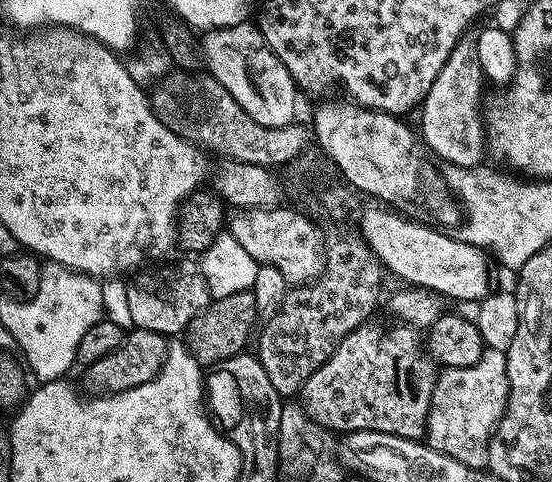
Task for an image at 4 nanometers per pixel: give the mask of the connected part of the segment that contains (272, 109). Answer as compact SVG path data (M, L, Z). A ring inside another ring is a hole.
M252 21L240 22L227 28L208 31L200 39L200 53L205 53L205 62L208 73L213 75L231 96L255 120L264 126L279 128L288 126L294 121L297 114L297 97L299 91L291 72L279 60L279 56L267 44L261 35L260 29Z

